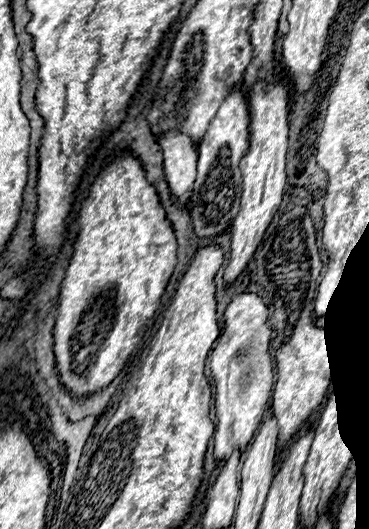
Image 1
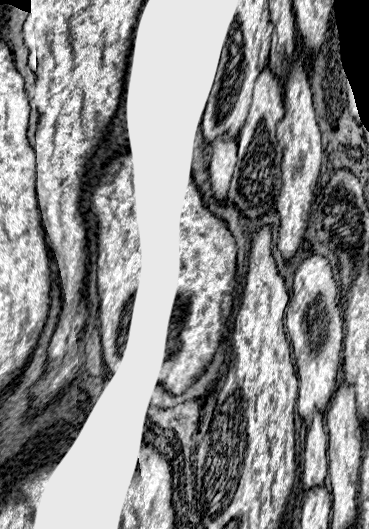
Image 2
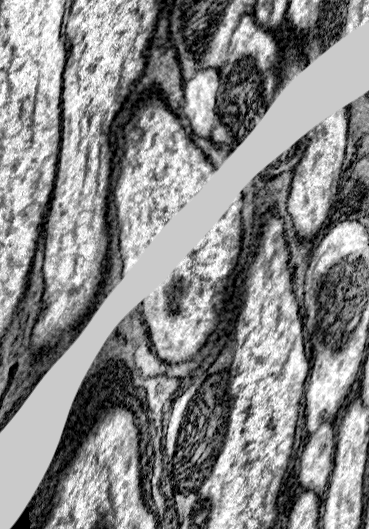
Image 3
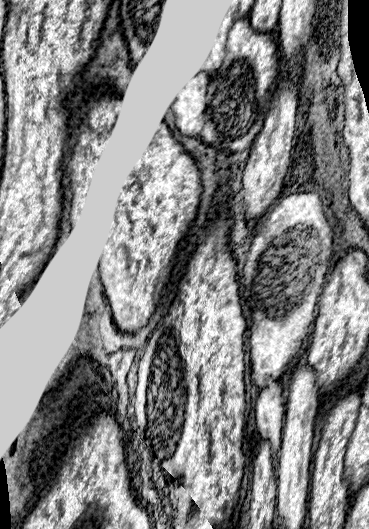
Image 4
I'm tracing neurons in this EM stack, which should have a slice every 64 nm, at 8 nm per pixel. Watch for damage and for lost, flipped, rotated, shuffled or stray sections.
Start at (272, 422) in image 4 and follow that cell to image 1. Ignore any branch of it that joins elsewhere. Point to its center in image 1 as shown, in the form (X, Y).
(224, 498)

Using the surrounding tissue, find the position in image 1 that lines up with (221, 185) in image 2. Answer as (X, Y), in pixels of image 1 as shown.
(179, 191)

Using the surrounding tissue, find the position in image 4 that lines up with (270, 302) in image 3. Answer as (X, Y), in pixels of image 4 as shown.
(208, 265)

